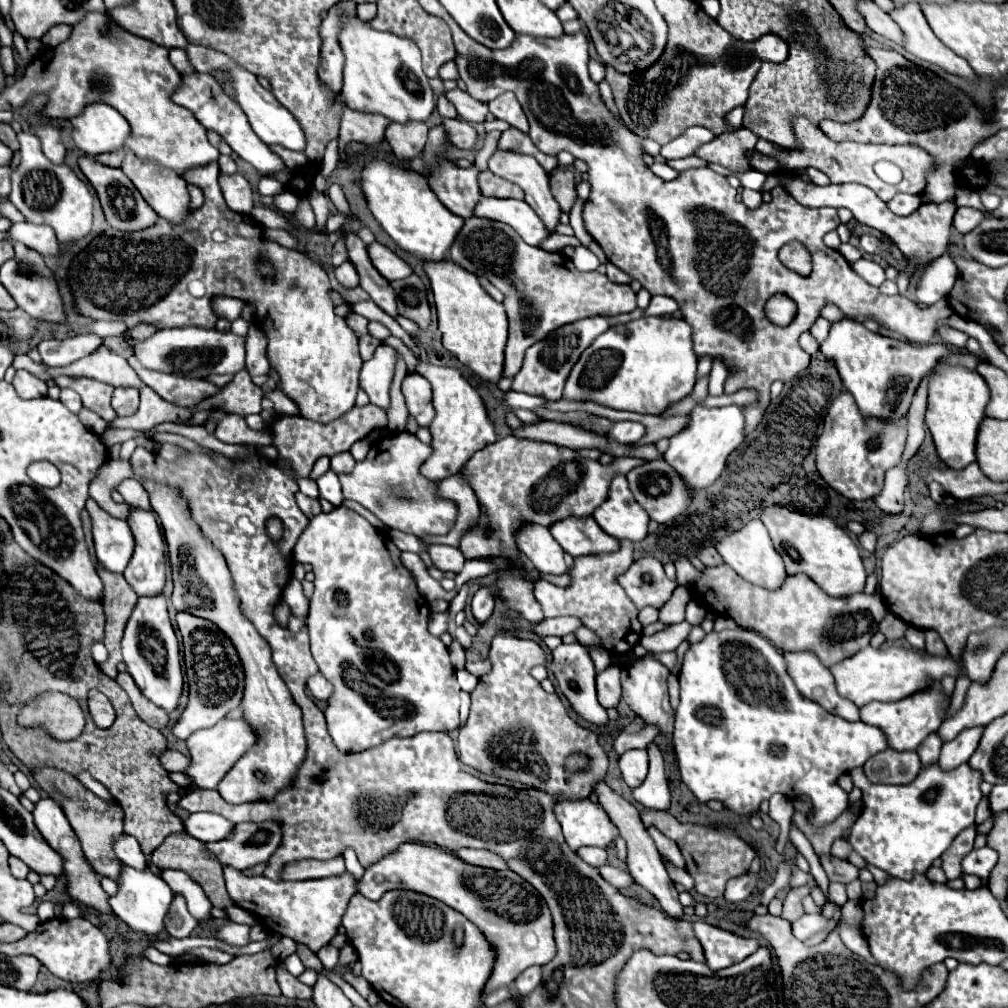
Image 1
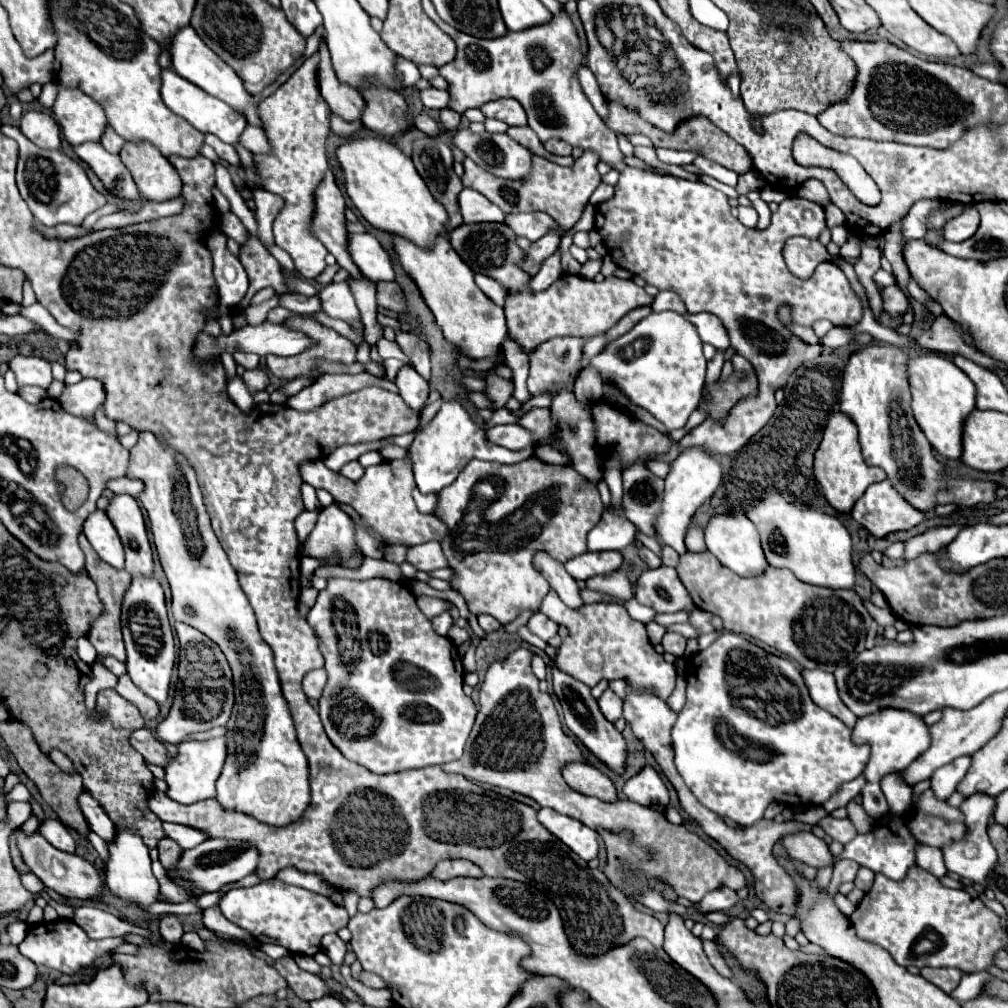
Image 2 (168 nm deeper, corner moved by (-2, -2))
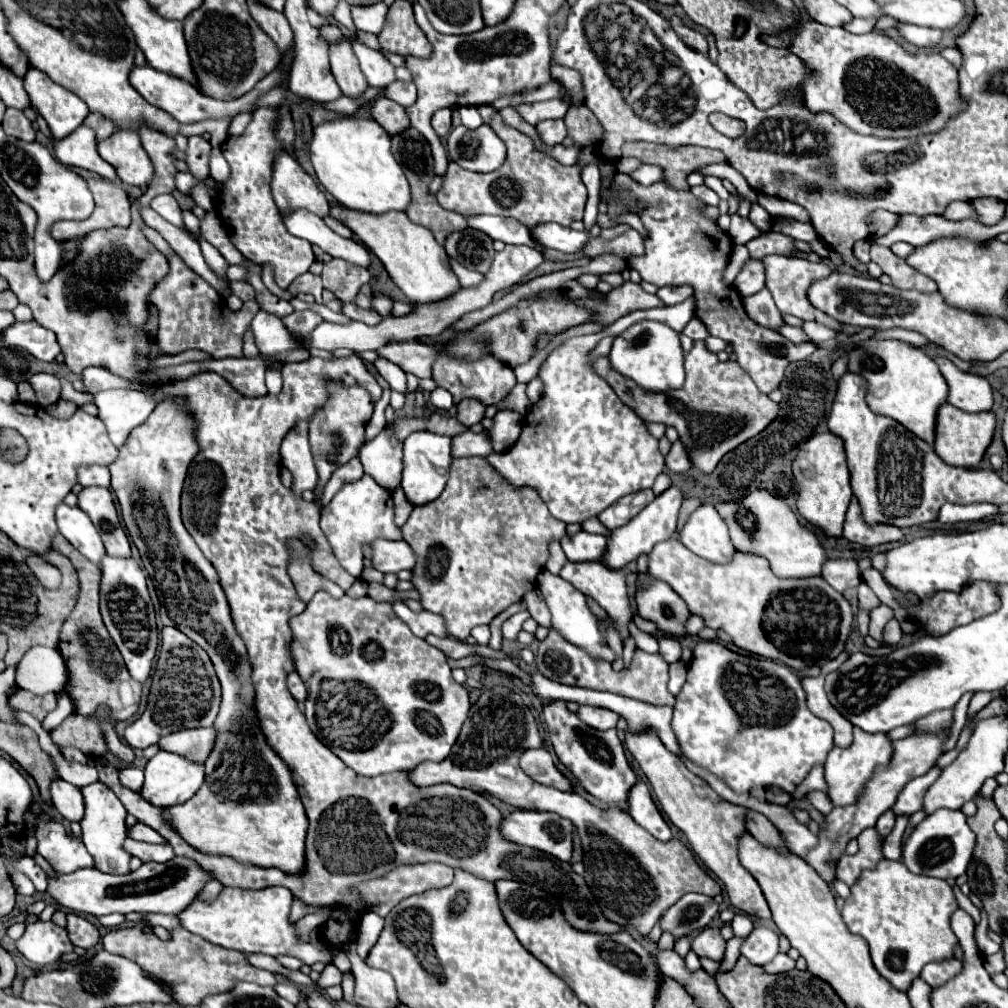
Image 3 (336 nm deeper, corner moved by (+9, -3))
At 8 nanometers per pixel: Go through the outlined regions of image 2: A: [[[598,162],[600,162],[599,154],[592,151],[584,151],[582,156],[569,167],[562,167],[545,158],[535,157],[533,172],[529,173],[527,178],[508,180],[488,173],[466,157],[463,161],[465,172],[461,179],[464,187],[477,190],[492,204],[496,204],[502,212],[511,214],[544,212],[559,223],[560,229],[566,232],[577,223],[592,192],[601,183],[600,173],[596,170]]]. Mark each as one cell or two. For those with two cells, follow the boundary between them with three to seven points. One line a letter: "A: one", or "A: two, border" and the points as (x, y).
A: one

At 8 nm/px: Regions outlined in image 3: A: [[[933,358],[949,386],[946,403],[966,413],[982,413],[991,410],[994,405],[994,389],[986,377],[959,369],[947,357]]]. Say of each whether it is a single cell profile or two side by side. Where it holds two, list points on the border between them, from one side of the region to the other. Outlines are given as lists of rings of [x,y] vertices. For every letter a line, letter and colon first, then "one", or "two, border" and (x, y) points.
A: one

